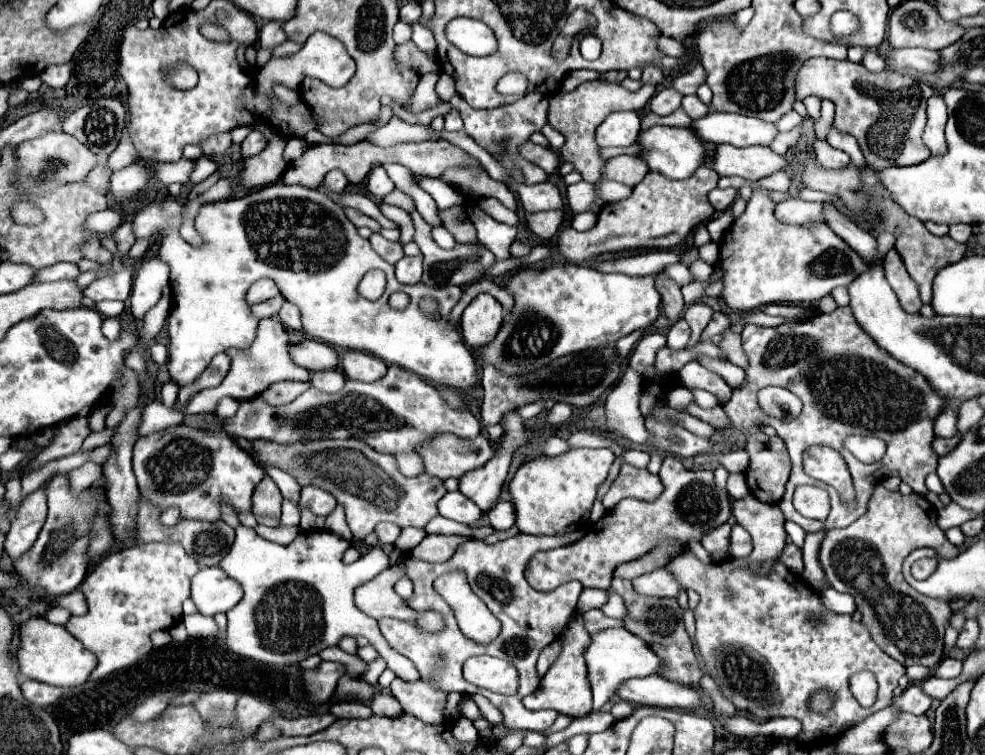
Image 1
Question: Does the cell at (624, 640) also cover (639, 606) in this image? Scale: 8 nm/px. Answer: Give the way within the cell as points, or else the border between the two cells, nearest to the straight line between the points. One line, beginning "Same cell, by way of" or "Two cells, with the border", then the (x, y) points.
Two cells, with the border (624, 627), (641, 640), (644, 640), (664, 660), (664, 670), (660, 675)

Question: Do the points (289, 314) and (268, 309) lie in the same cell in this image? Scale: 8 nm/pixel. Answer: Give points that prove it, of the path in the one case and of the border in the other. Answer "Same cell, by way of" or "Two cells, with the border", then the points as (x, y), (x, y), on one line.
Two cells, with the border (277, 318), (281, 306), (284, 304), (285, 300)

